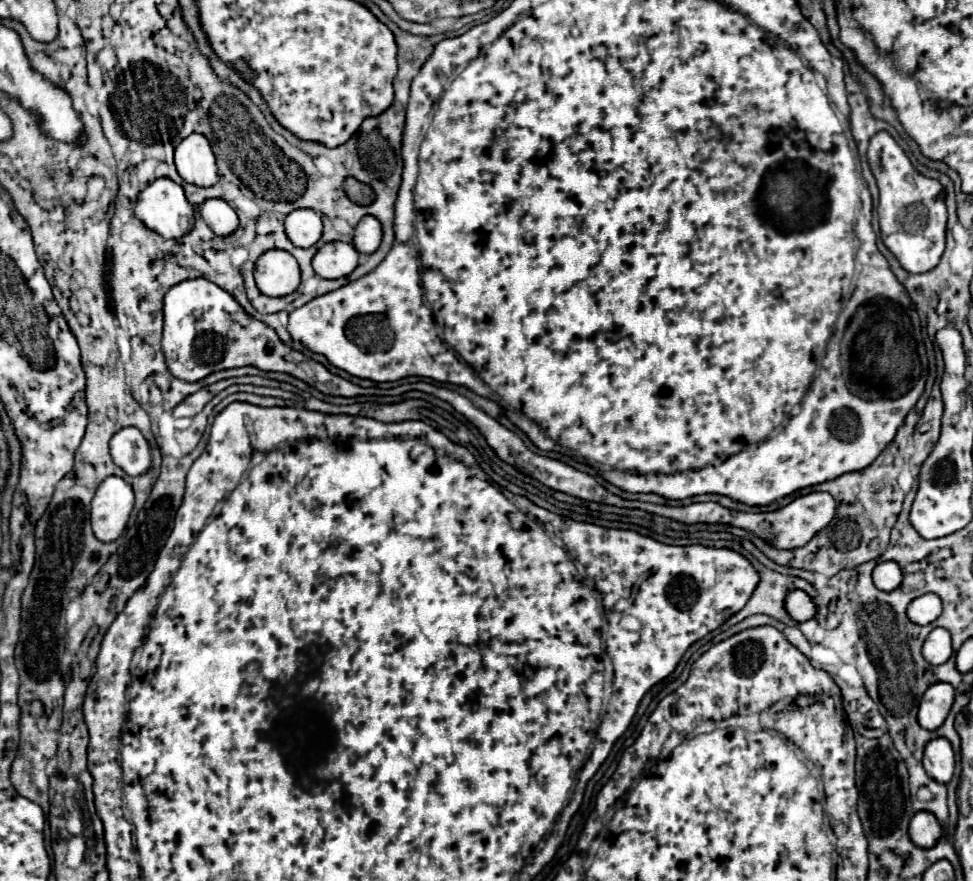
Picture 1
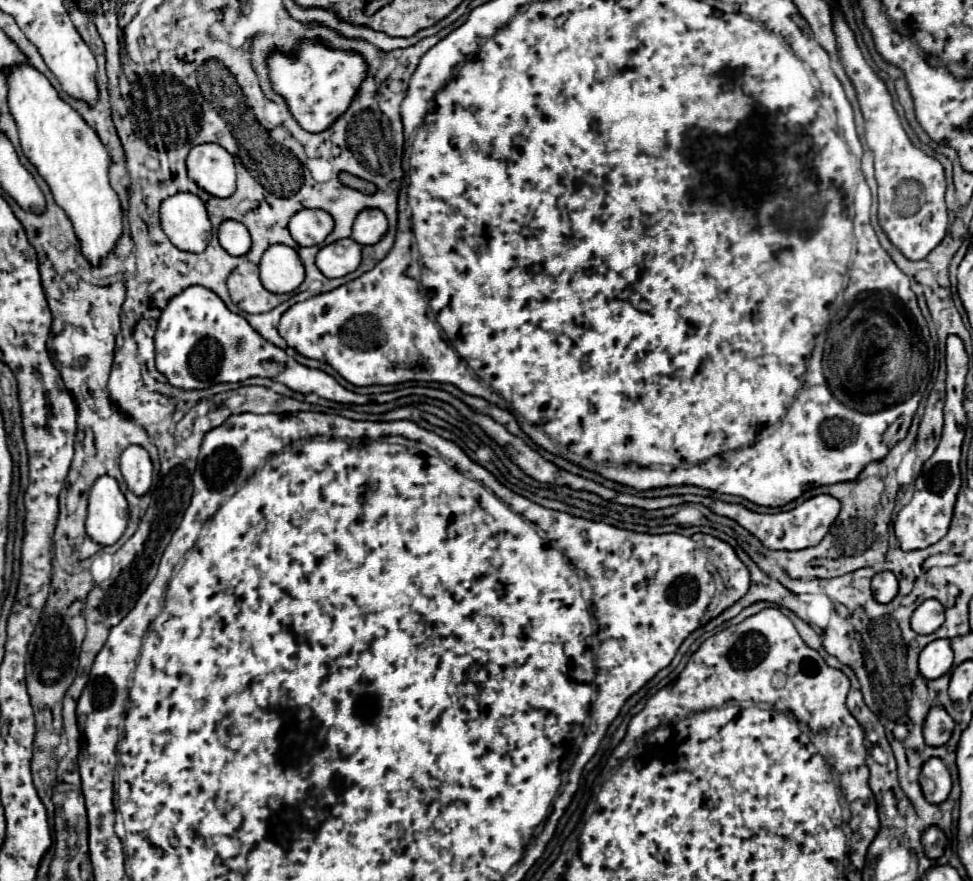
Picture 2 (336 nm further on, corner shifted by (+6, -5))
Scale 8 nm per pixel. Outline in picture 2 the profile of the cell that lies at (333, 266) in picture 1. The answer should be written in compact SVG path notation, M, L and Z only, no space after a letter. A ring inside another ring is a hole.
M344 238L324 246L316 256L316 266L326 278L340 278L354 272L360 264L360 244Z

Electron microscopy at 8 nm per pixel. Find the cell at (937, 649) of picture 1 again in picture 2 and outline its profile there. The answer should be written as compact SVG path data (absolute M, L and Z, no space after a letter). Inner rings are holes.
M934 640L922 652L918 660L918 670L924 678L936 680L950 672L954 662L954 654L948 640Z

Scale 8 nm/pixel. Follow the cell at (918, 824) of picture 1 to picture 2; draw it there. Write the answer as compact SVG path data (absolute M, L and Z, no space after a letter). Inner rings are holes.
M936 826L928 828L928 830L922 834L922 846L924 846L926 856L928 856L930 860L940 858L940 856L944 854L944 846L946 846L946 836L944 836L944 832L942 832L940 828L936 828Z

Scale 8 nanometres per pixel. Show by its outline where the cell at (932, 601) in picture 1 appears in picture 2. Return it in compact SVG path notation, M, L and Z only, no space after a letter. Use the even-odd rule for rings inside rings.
M930 598L916 608L912 616L912 630L916 634L932 634L942 626L942 622L944 622L944 608L938 600Z

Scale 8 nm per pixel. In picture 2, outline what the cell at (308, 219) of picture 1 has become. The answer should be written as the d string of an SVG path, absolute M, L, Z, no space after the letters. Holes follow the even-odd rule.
M304 208L290 220L290 234L298 246L316 246L334 230L334 218L320 208Z

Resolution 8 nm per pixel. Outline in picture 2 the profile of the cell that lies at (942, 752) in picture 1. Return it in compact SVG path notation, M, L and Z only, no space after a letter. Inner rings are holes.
M930 758L920 774L920 786L924 792L924 798L930 804L942 804L950 790L952 790L952 778L948 774L946 764L940 758Z

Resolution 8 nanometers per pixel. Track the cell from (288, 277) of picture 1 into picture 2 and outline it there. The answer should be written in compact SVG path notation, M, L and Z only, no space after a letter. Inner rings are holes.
M284 244L270 246L264 252L258 268L264 288L276 294L294 292L304 280L304 264L298 252Z

